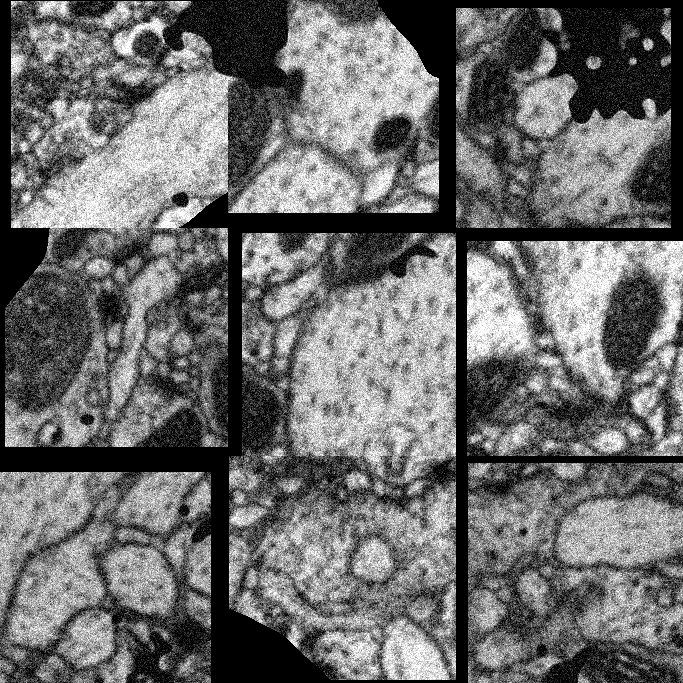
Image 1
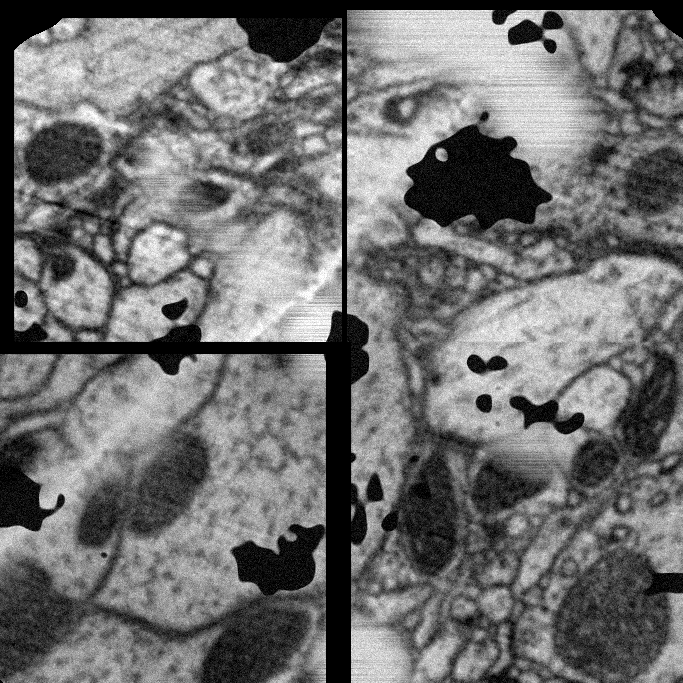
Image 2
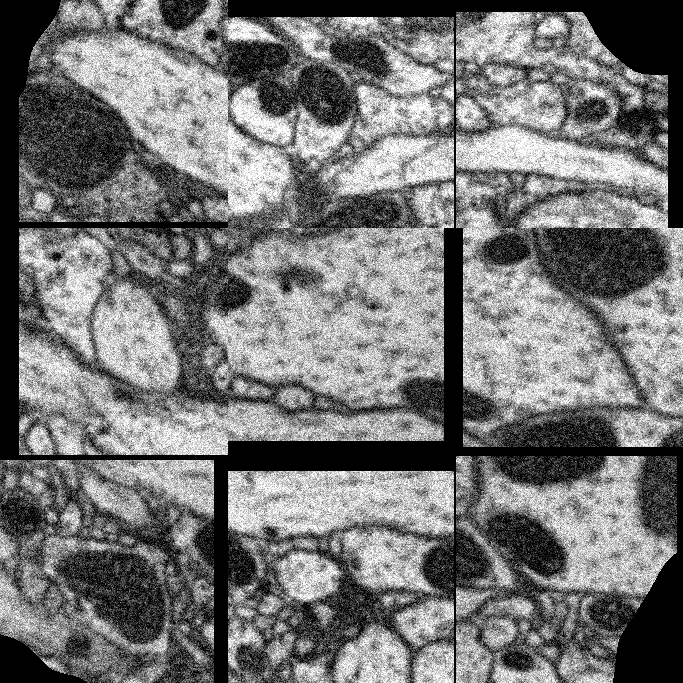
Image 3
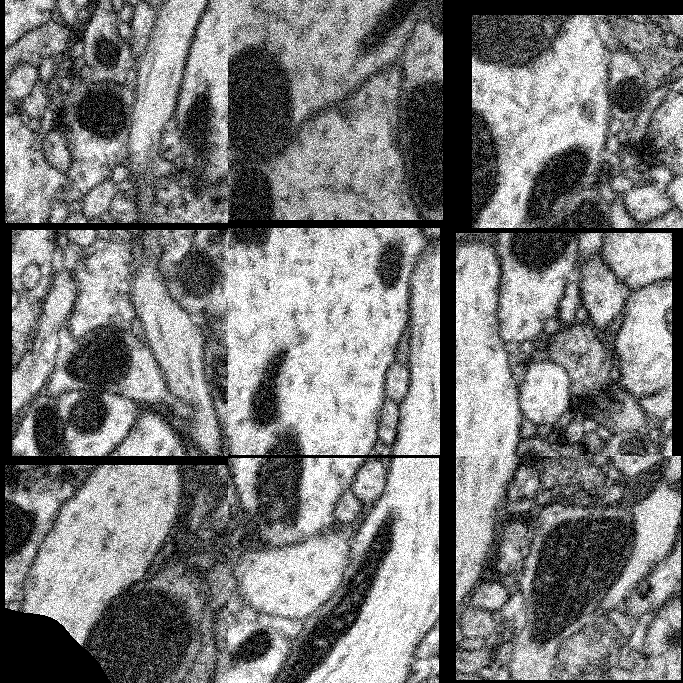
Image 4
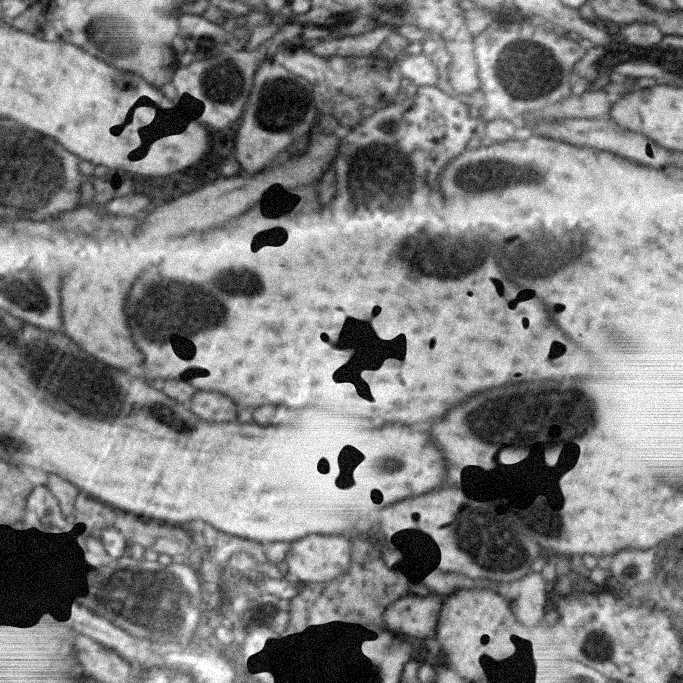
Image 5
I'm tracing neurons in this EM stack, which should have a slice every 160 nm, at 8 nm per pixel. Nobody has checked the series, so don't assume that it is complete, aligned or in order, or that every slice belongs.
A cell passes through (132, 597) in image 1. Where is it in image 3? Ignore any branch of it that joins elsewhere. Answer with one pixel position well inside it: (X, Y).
(379, 659)

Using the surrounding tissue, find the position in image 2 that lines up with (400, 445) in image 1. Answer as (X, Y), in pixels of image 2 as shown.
(259, 460)

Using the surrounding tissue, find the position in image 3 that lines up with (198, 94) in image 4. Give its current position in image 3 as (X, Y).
(564, 199)

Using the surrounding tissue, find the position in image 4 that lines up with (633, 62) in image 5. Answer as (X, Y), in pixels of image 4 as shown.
(102, 7)

